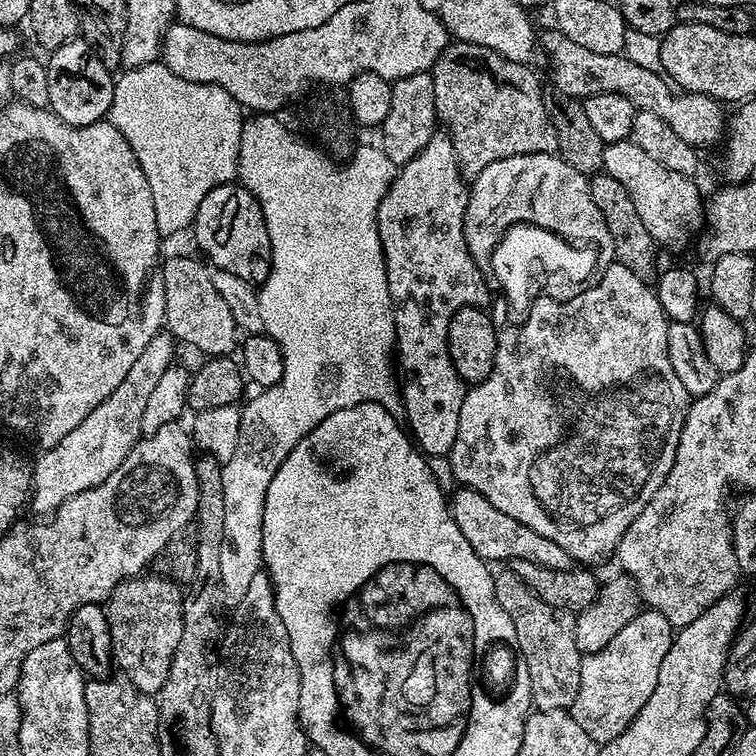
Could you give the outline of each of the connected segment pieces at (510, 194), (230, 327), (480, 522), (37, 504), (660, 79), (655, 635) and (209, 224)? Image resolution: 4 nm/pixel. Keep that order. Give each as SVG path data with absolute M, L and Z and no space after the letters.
M522 154L490 162L471 181L468 205L464 215L464 237L470 258L481 269L487 269L504 233L516 225L532 225L548 229L561 239L577 246L595 249L596 267L603 270L614 263L614 242L602 210L594 203L588 185L589 177L567 165L559 154Z
M172 256L167 260L168 257L162 264L167 331L181 345L189 344L205 352L205 357L229 355L237 347L238 329L225 299L214 288L209 265L203 259L195 260L192 256Z
M463 486L457 487L450 507L452 520L458 526L458 530L462 530L466 542L470 542L470 546L486 562L521 560L522 562L534 562L538 566L546 566L550 570L562 570L563 572L573 570L572 556L566 554L566 550L558 546L558 542L550 542L550 538L542 538L542 534L530 530L530 526L522 526L518 518L510 518L510 514L504 514L502 510L498 510L498 506L493 506L485 496L478 494L478 490Z
M160 331L154 338L150 338L150 346L142 350L134 366L126 373L126 378L58 446L50 450L40 452L37 460L34 460L32 469L32 490L30 493L30 508L36 512L51 514L62 506L64 500L74 498L110 478L118 466L130 454L130 450L136 445L136 441L142 436L142 414L146 414L146 402L150 398L150 393L154 390L154 385L162 379L162 374L173 367L178 344L167 331Z
M559 30L552 32L541 31L538 44L548 55L548 72L552 75L551 86L557 93L575 97L584 101L587 96L594 94L622 94L631 102L633 109L658 114L662 122L670 126L676 134L687 144L701 146L712 144L721 139L722 131L726 126L726 112L722 109L721 101L703 96L697 92L684 92L675 96L670 92L666 79L659 71L647 69L645 66L632 62L625 54L594 54L594 50L586 50L578 46L578 42L570 42L566 34Z
M641 610L610 642L597 653L585 655L580 661L578 698L570 709L574 722L590 734L596 745L609 744L638 718L642 706L650 702L654 686L658 686L658 670L666 650L670 650L674 629L662 614Z
M239 183L220 184L202 198L202 206L198 206L194 221L195 232L196 244L205 252L203 255L213 269L229 271L255 286L266 282L272 269L270 234L266 234L260 204Z

